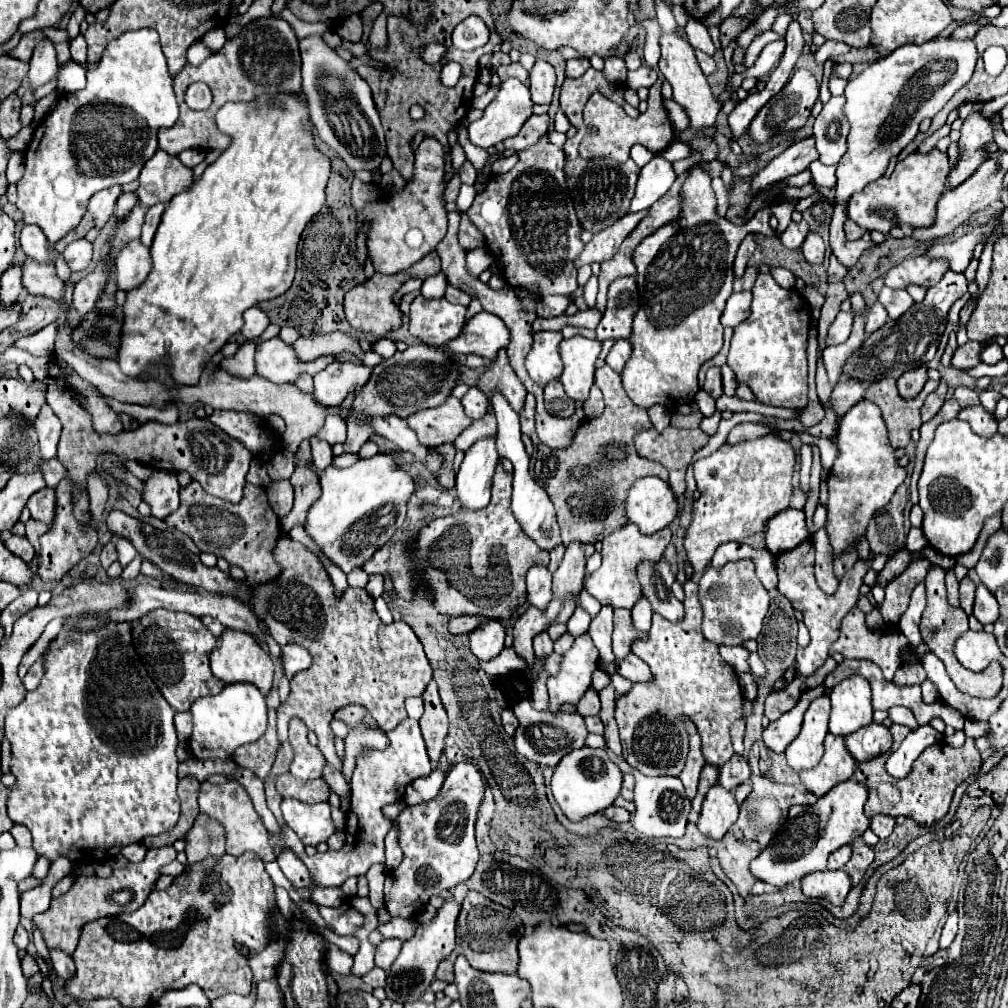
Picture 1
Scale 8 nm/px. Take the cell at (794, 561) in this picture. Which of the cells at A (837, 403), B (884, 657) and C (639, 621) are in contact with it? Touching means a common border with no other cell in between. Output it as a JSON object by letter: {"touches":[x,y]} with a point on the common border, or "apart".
{"A":"apart","B":{"touches":[840,627]},"C":"apart"}

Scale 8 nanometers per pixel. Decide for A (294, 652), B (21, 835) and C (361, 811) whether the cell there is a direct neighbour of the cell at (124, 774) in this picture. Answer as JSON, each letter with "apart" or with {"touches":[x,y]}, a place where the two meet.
{"A":"apart","B":{"touches":[29,831]},"C":"apart"}

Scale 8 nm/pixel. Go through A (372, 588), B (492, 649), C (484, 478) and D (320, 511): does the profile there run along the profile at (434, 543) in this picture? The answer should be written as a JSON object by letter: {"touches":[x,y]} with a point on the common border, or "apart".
{"A":{"touches":[377,573]},"B":{"touches":[494,619]},"C":{"touches":[490,493]},"D":{"touches":[374,553]}}

